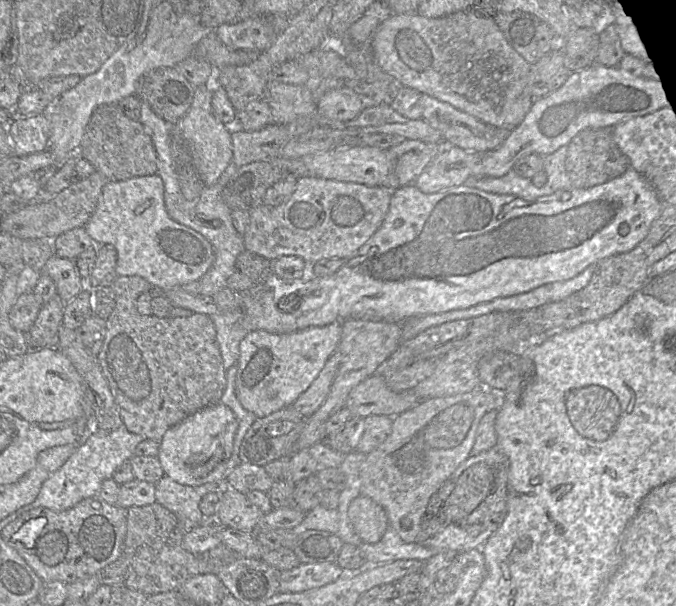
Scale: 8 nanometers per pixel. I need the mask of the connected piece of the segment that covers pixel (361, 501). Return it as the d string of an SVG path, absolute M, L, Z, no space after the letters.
M366 496L351 501L348 518L357 536L370 544L379 542L389 525L384 508Z

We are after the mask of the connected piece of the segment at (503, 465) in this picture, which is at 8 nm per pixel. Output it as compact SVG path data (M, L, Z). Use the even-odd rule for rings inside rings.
M496 448L470 455L435 492L415 542L438 552L479 550L507 514L508 460Z

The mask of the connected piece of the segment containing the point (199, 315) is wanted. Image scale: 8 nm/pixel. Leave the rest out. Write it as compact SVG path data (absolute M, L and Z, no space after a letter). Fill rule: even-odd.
M118 276L110 287L116 304L106 320L106 336L97 359L129 432L161 442L169 428L200 409L219 403L225 391L227 370L220 352L215 324L210 317L219 313L220 308L212 296L202 292L200 281L192 281L163 293L174 307L191 310L193 314L189 317L158 318L153 314L141 315L137 310L137 298L145 292L156 293L143 277Z

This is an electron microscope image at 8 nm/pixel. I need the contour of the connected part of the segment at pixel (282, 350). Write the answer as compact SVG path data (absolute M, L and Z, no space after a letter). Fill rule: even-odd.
M342 321L291 333L248 332L240 344L236 376L236 395L242 406L258 418L291 406L336 352L341 335Z

